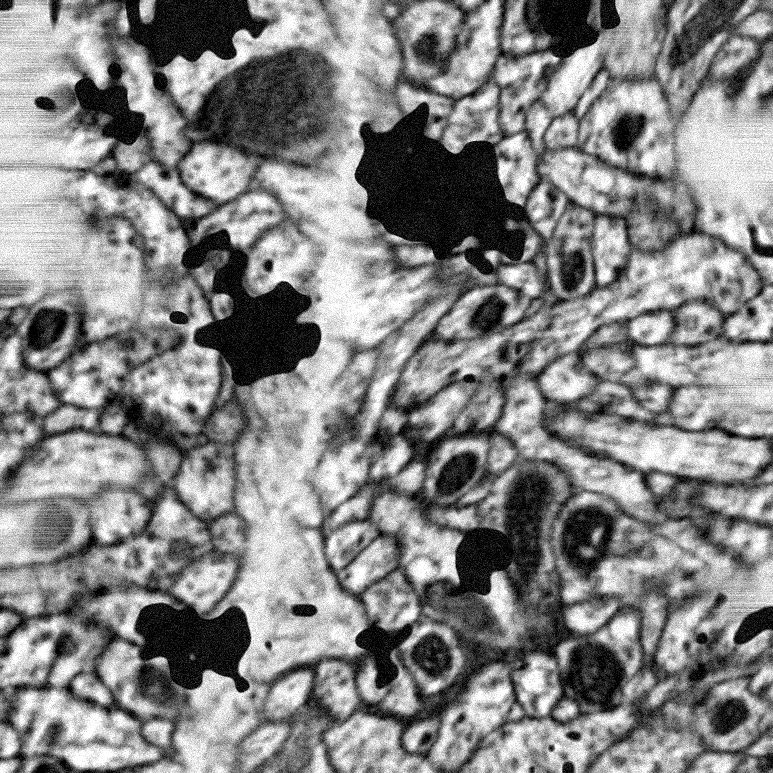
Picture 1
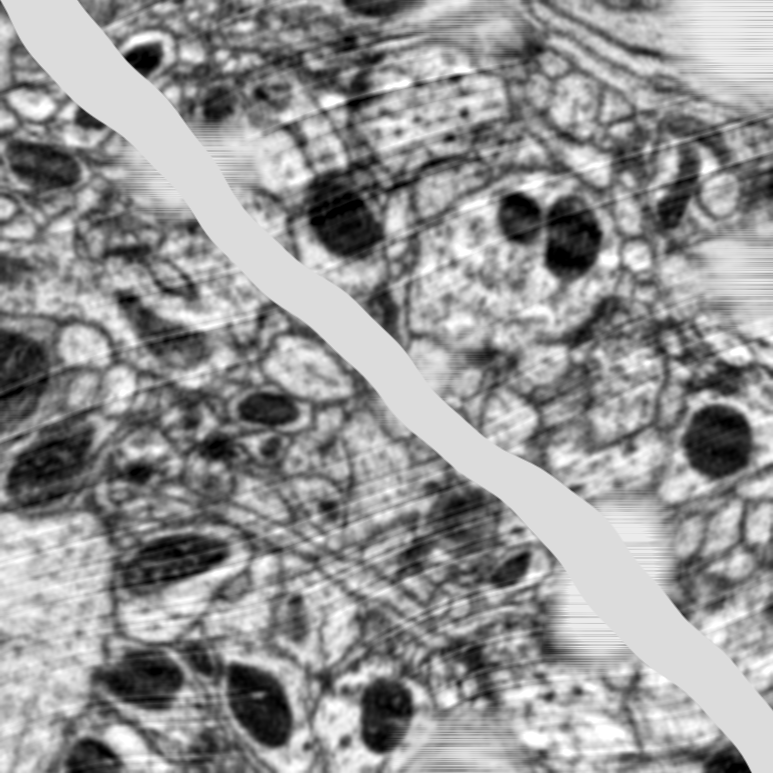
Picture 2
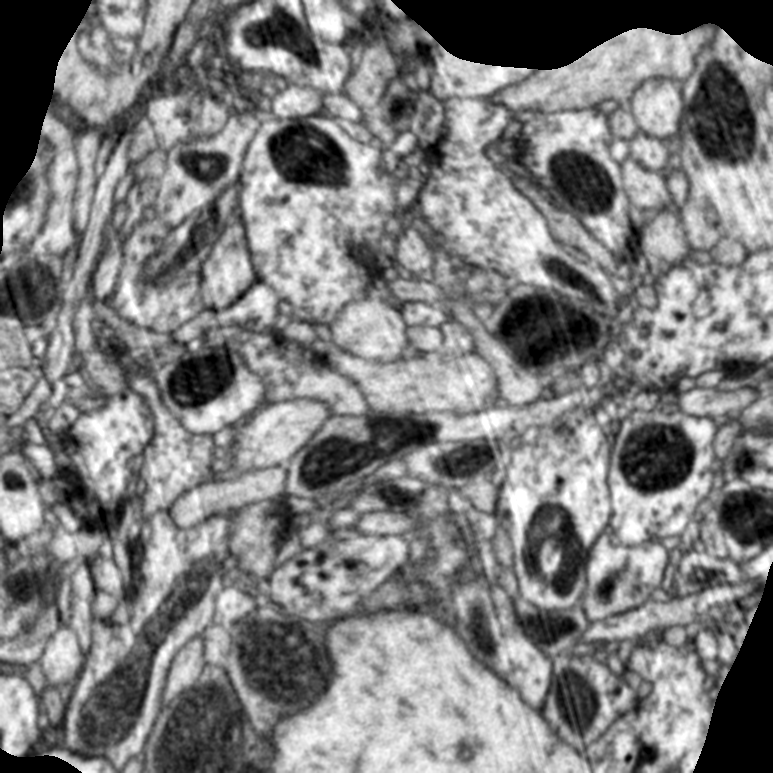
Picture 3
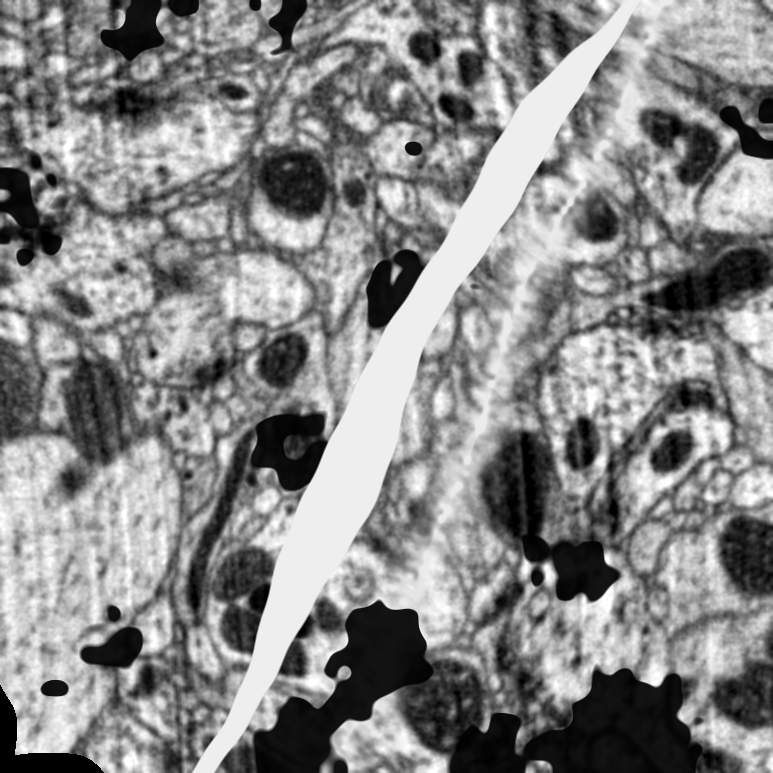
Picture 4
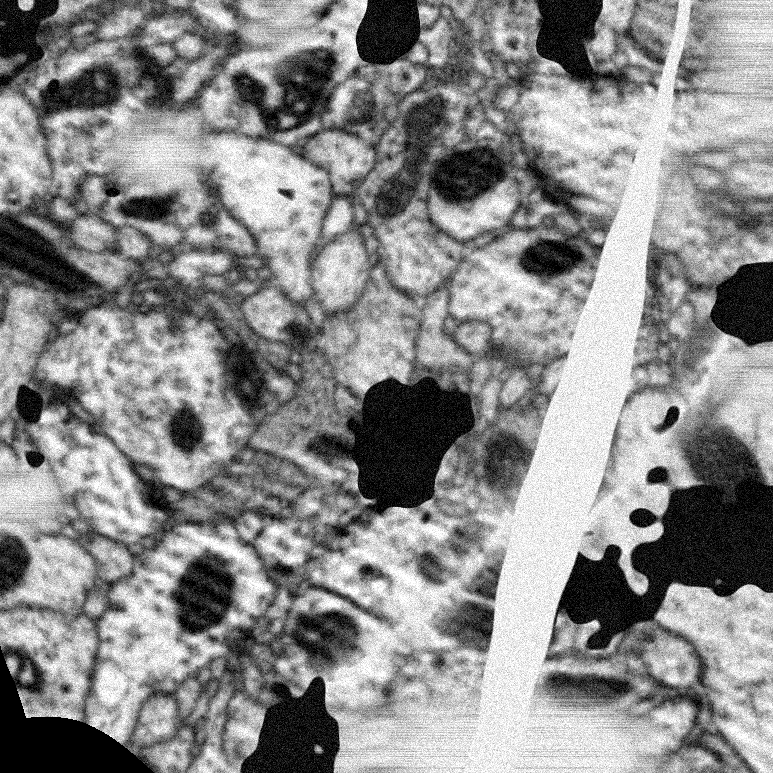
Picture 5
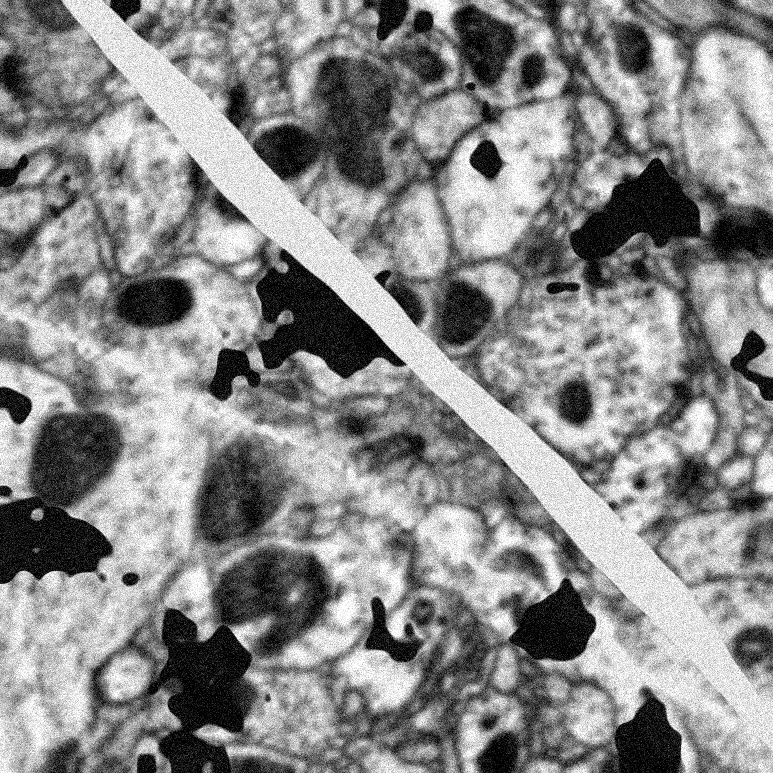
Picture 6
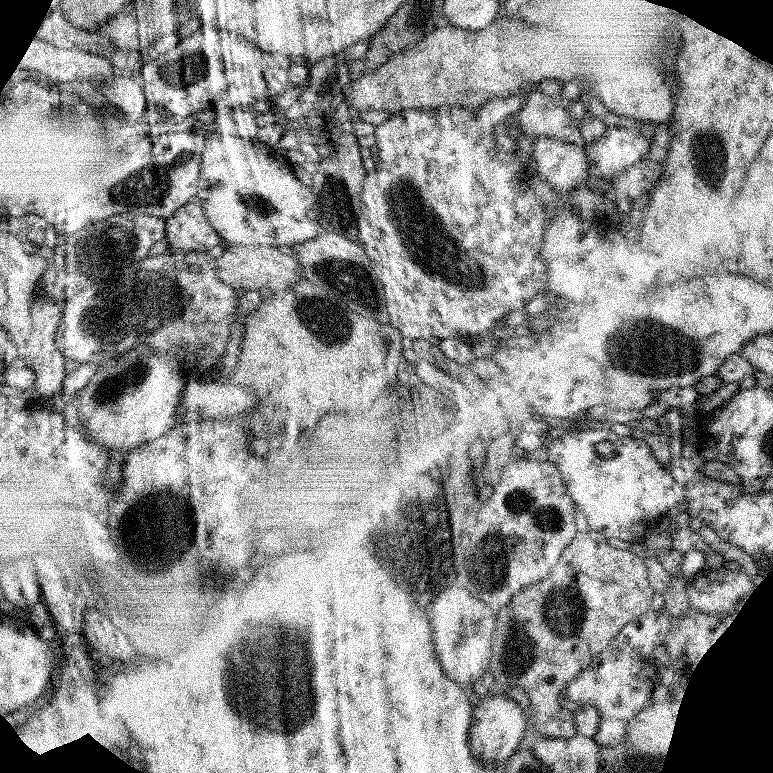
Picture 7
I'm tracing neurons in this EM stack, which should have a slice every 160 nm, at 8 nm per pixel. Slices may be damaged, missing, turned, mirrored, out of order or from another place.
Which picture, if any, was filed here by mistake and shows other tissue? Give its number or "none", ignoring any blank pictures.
1

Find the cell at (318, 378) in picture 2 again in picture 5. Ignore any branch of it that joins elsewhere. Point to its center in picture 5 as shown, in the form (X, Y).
(539, 291)

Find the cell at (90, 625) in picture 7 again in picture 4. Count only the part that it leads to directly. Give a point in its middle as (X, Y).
(56, 342)

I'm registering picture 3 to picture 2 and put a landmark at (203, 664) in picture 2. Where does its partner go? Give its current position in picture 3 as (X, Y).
(569, 637)

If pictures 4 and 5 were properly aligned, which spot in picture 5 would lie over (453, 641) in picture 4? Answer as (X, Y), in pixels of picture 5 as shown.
(320, 594)

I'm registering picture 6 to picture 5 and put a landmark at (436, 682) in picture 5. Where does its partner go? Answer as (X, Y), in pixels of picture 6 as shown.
(297, 714)

